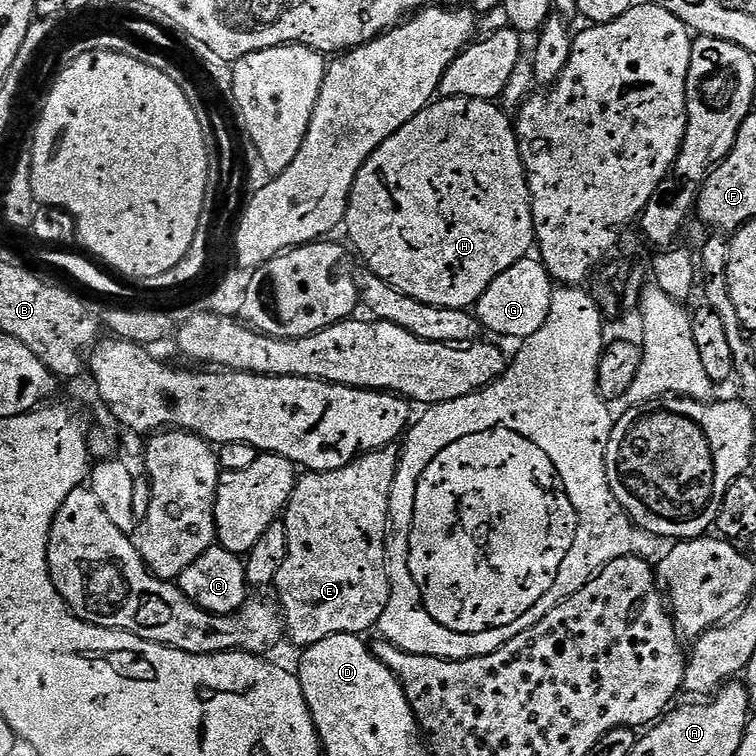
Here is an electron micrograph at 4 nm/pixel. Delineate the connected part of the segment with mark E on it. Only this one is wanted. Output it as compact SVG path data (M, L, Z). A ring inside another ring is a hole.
M395 447L366 452L342 470L305 471L297 479L296 489L282 513L286 526L286 558L276 575L274 591L280 595L279 607L287 639L306 649L322 638L334 634L364 634L367 628L385 619L384 611L392 597L388 579L388 546L390 539L390 494L400 465Z

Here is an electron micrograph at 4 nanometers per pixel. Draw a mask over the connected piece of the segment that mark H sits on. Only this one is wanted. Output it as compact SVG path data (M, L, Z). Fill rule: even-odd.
M440 98L423 108L406 126L402 126L358 170L354 178L354 186L348 195L348 213L344 215L344 224L348 228L348 236L352 239L351 247L360 251L362 259L368 263L368 272L380 280L385 280L402 294L410 298L418 298L418 302L426 302L430 306L443 308L471 309L482 298L486 286L498 278L514 262L525 259L528 251L533 251L536 231L532 221L532 195L528 192L528 174L524 171L524 163L520 157L520 142L516 139L516 129L513 121L503 112L505 109L499 103L490 100L475 100L474 98Z

